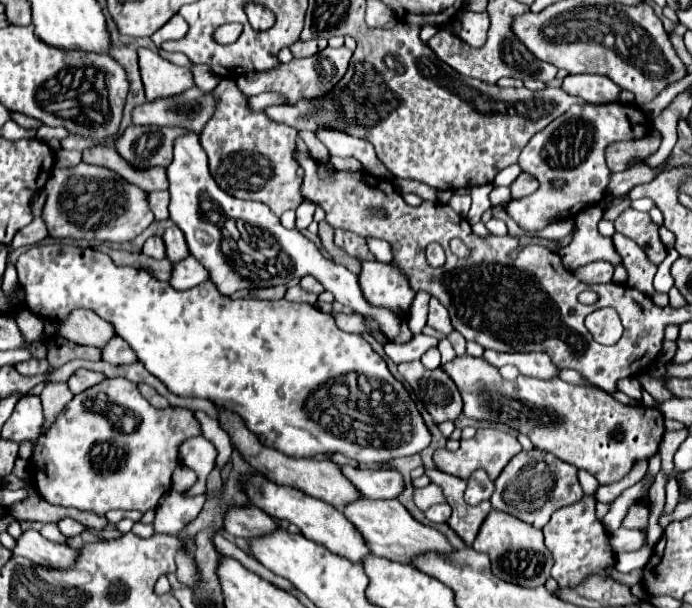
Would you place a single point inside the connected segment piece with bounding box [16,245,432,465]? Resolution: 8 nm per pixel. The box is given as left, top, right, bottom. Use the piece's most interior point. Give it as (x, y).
(305, 387)

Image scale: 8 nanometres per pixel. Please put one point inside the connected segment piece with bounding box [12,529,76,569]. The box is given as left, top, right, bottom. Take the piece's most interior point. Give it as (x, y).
(32, 545)

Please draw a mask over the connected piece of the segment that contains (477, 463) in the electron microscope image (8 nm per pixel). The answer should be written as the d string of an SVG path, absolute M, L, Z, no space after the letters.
M478 429L478 433L472 439L462 439L460 441L460 449L458 451L448 451L448 449L436 449L434 453L434 463L440 471L456 475L460 479L468 479L478 467L484 469L488 473L488 477L496 479L500 475L500 471L506 467L506 463L522 451L522 445L518 443L518 439L506 431L500 429Z

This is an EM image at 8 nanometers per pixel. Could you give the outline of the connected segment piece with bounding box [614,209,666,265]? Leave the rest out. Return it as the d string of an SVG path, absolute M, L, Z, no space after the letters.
M626 209L618 215L618 219L614 221L614 227L618 233L636 241L646 251L646 255L652 263L660 265L664 261L666 247L662 245L662 241L658 237L658 225L650 219L648 213Z

